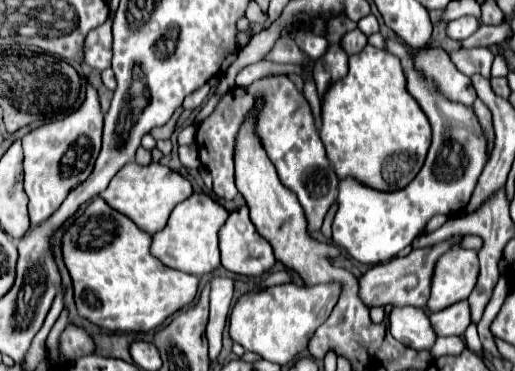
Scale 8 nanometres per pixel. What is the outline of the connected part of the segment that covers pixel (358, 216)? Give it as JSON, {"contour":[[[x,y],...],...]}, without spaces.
{"contour":[[[413,68],[405,70],[407,90],[419,102],[433,128],[433,144],[417,178],[395,192],[379,192],[353,178],[339,184],[339,210],[333,220],[333,242],[343,246],[355,260],[363,264],[379,264],[395,258],[405,246],[425,232],[427,222],[435,214],[461,212],[477,178],[487,162],[487,140],[471,108],[449,102],[435,92],[435,86],[421,78]]]}

